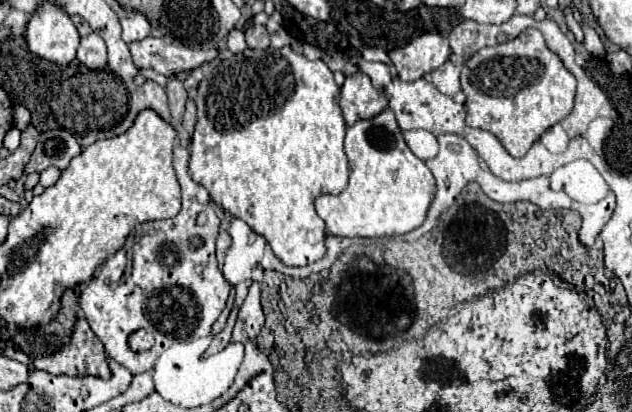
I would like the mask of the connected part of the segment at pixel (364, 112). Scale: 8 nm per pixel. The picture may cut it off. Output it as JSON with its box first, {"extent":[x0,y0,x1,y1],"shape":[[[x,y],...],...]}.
{"extent":[341,72,387,126],"shape":[[[357,72],[345,78],[345,84],[341,88],[341,110],[347,126],[355,124],[357,120],[373,118],[385,108],[387,108],[385,94],[373,88],[367,74]]]}

